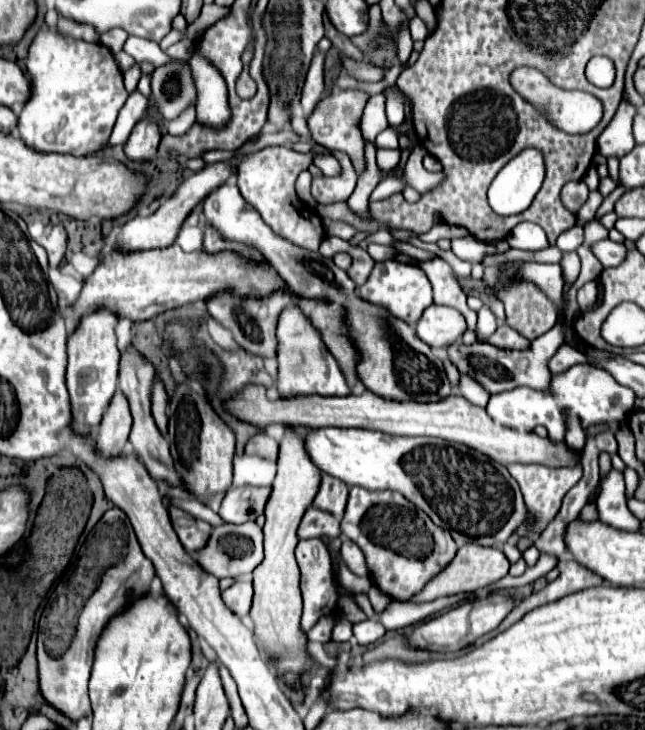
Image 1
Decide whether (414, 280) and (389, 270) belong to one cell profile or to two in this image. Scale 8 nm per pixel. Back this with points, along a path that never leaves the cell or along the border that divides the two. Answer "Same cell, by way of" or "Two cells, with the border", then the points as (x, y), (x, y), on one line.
Same cell, by way of (400, 279)

